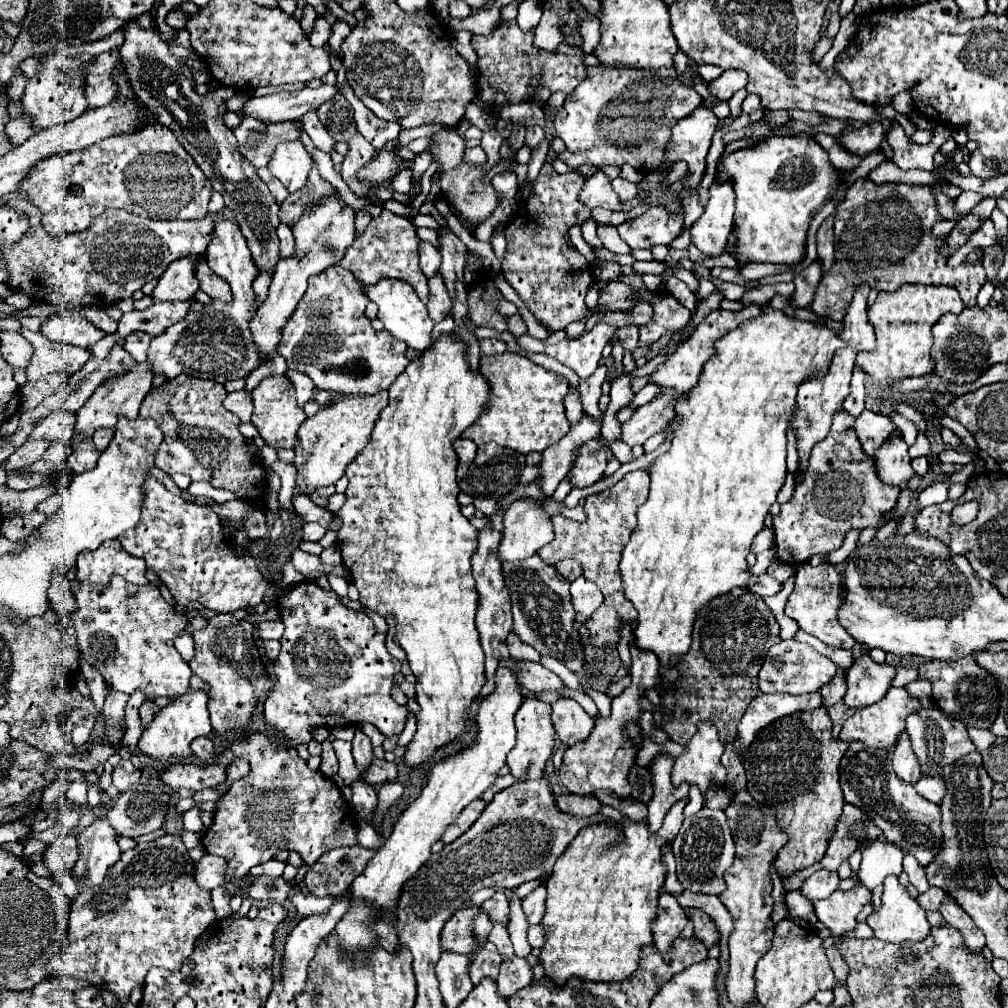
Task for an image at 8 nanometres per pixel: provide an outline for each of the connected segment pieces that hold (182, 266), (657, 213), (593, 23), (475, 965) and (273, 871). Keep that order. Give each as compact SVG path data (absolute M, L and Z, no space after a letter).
M182 258L180 262L172 262L158 278L158 284L152 290L150 298L154 302L174 302L192 298L198 290L192 266L196 266L196 258Z
M654 206L642 216L626 220L618 226L620 238L630 248L652 248L656 244L670 244L682 230L682 210L670 212L664 206Z
M588 16L588 18L582 22L582 26L580 26L580 34L582 34L582 38L584 38L582 50L584 50L586 54L592 54L594 44L600 40L600 20L598 20L596 16Z
M486 942L484 948L478 950L478 954L474 954L472 964L470 964L470 978L472 984L476 986L482 978L498 978L498 968L502 964L502 958L496 950L496 946L492 942Z
M270 860L270 862L264 862L264 864L260 864L260 866L254 866L252 870L250 870L250 874L254 874L254 876L280 876L282 874L282 870L284 870L284 866L286 864L282 864L282 862L278 862L278 860Z

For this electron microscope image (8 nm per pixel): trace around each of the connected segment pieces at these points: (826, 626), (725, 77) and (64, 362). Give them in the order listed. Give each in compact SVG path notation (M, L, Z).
M810 564L800 566L796 572L794 590L788 596L784 614L794 618L798 622L800 630L820 638L824 644L828 644L832 648L850 650L854 646L854 638L836 620L836 610L840 608L840 602L844 602L844 592L840 590L840 578L842 578L842 574L832 564L820 564L816 568Z
M726 70L720 78L708 84L710 96L702 102L704 108L714 108L718 102L728 102L738 90L742 90L748 82L748 74L742 70Z
M24 328L22 334L34 346L30 366L26 368L28 382L38 382L40 378L44 378L48 374L62 374L64 378L70 378L90 358L88 350L52 342L52 340L44 338L44 334L40 334L40 332L30 332Z

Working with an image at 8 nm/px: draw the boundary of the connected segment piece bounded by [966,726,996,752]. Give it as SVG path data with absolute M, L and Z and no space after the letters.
M966 726L966 728L968 728L968 734L970 734L972 742L976 742L980 752L986 750L988 746L992 746L994 740L996 740L996 736L990 730L980 730L980 728L974 728L974 726Z

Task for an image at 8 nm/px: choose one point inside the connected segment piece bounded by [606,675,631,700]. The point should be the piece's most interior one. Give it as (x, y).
(614, 689)

